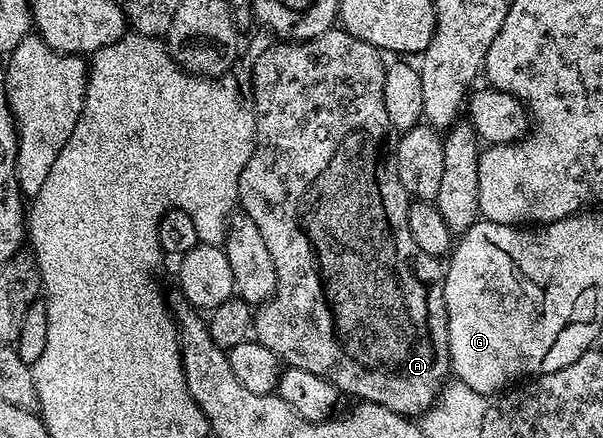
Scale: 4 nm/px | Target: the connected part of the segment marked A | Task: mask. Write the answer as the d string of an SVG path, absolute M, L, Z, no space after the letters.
M331 27L323 35L319 35L310 41L285 41L284 43L273 44L277 45L267 46L253 61L253 101L251 97L251 105L255 110L257 119L257 138L255 139L255 147L251 151L251 159L247 159L247 167L243 167L243 175L239 175L239 187L237 188L237 199L240 208L251 219L255 219L255 227L259 227L259 232L263 235L264 241L267 242L267 251L271 251L271 260L275 262L275 275L277 276L277 289L273 292L273 296L254 312L253 333L255 334L255 340L268 349L280 351L282 354L284 354L283 352L289 353L288 364L292 368L311 371L315 375L325 377L342 394L350 393L351 396L357 397L353 399L358 402L370 401L376 405L387 407L396 413L401 413L404 417L410 419L420 418L433 406L438 393L441 391L441 386L445 384L451 373L449 363L449 320L447 319L447 307L445 306L445 269L438 258L427 255L427 251L422 251L419 248L415 243L413 232L409 226L411 198L403 187L403 183L399 183L395 145L392 140L389 142L391 126L387 119L387 106L383 104L383 79L385 78L386 62L384 60L381 61L381 57L383 58L382 50L376 49L371 43L363 43L363 39L355 39L355 35L351 35L346 29L340 27Z

